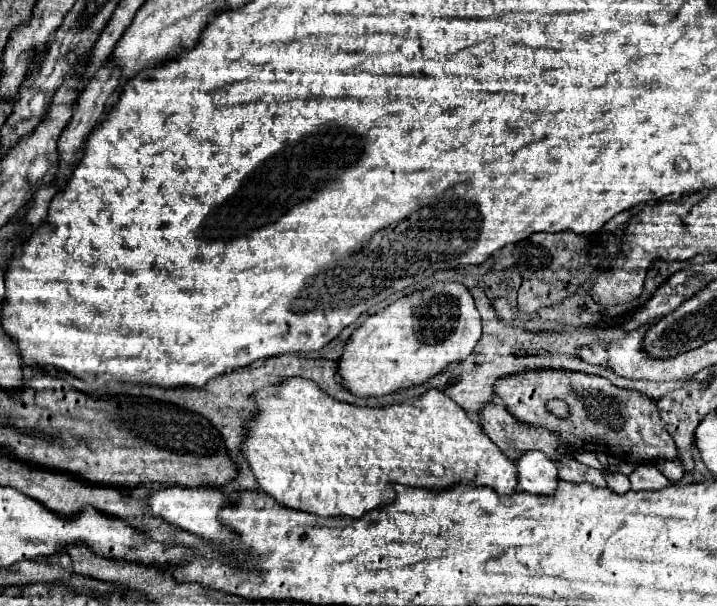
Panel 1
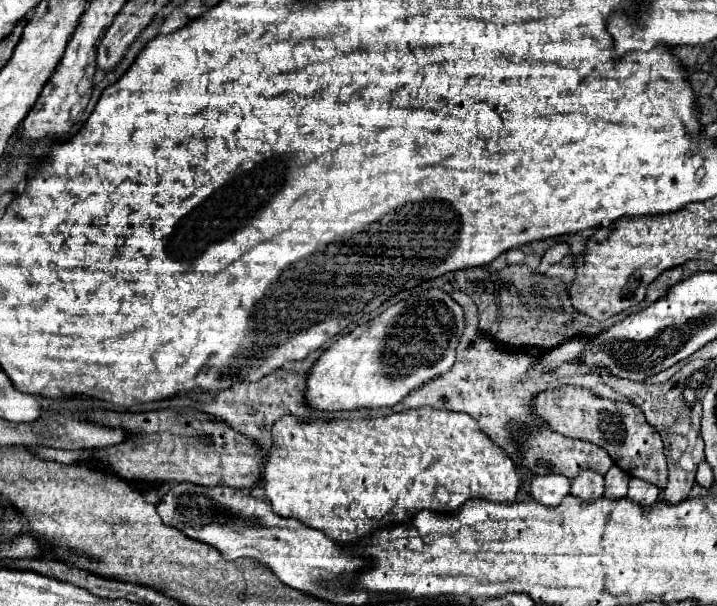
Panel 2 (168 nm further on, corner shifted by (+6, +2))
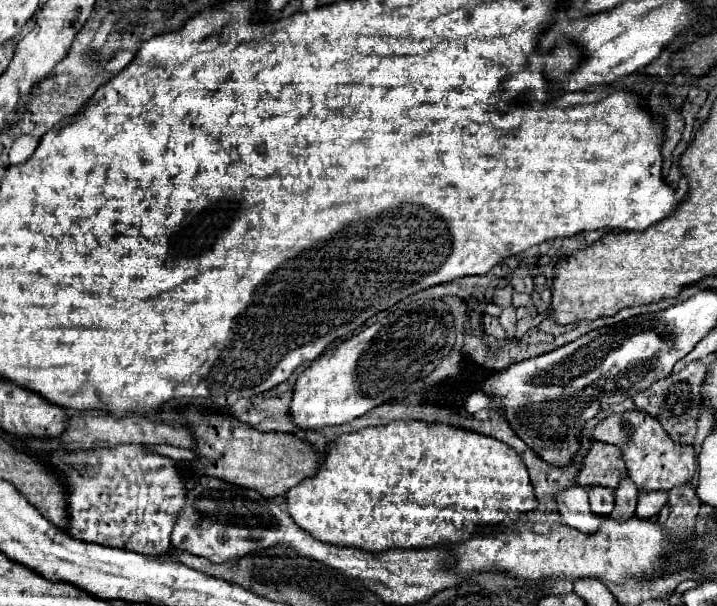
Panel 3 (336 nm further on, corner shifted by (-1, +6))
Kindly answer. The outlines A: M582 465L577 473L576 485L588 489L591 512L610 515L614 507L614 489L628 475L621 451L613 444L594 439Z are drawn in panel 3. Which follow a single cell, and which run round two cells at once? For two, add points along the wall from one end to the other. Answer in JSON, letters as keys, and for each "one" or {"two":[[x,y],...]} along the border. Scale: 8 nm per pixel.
{"A":{"two":[[587,488],[590,485],[600,484],[613,489]]}}

